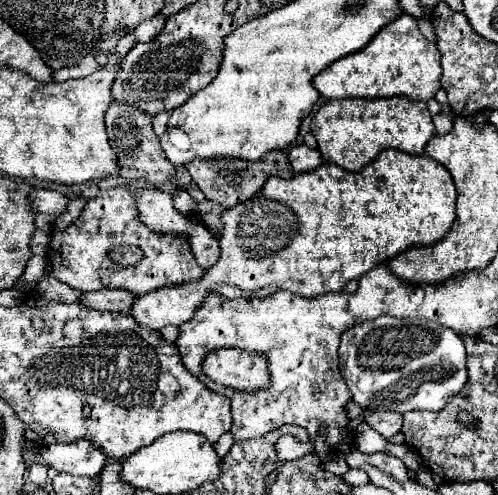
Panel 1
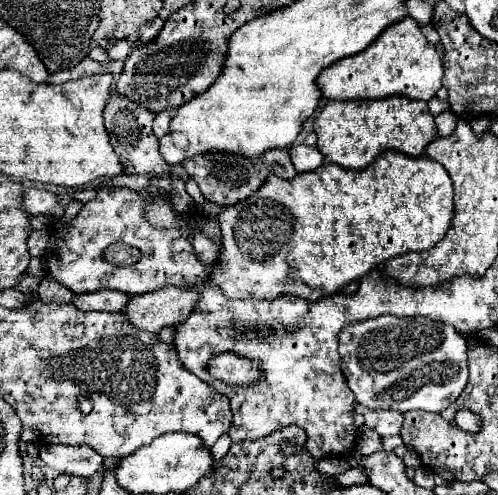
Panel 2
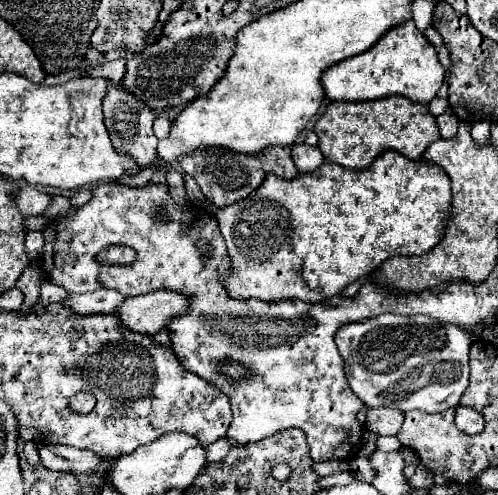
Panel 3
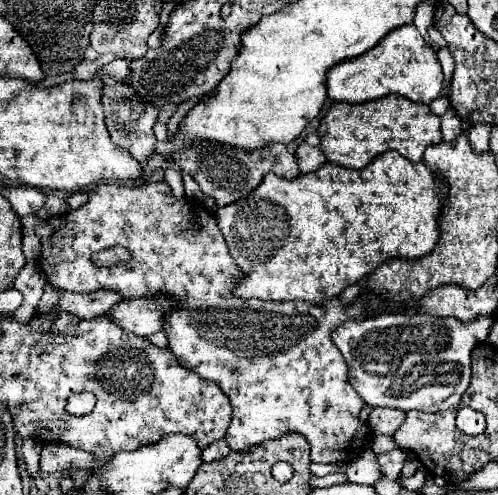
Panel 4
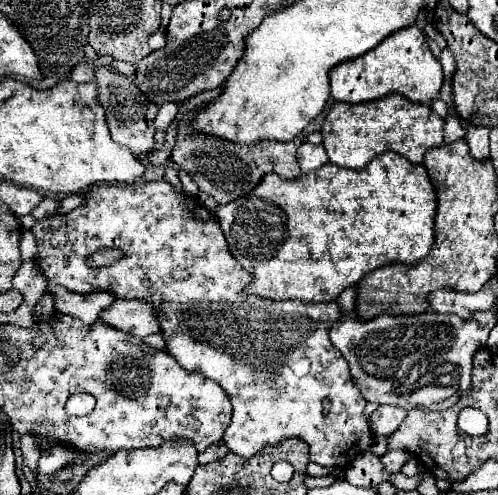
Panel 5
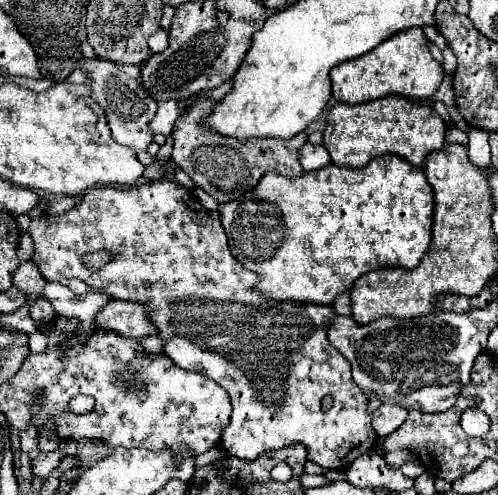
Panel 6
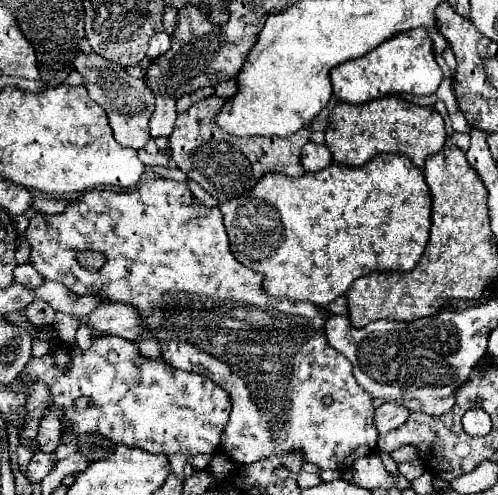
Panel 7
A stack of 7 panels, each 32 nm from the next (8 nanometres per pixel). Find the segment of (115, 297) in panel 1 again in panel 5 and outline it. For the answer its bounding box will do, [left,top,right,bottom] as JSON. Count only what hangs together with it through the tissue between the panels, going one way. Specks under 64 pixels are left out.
[46,284,116,324]

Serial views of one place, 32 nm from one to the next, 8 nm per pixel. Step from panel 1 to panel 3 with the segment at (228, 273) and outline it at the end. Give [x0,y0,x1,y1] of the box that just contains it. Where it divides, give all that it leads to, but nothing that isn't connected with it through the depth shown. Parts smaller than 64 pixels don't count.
[114,150,450,334]

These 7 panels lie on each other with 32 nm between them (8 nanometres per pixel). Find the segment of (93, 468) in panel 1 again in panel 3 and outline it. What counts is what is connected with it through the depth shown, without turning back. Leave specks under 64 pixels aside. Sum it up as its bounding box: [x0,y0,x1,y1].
[40,444,100,474]

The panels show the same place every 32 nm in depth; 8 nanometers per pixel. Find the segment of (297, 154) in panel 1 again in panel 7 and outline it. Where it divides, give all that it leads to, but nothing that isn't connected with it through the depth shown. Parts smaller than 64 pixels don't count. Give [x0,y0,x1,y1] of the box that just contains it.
[300,142,332,172]

